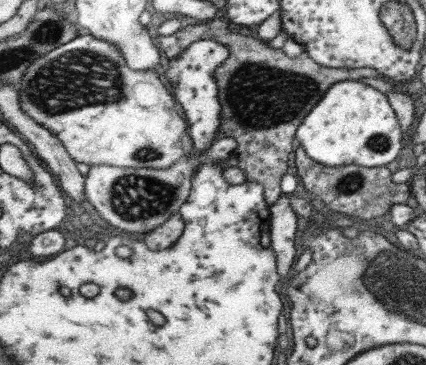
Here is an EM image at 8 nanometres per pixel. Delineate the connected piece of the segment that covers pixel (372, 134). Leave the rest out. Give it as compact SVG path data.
M358 80L340 81L329 88L326 101L322 101L322 105L306 117L306 125L298 129L298 143L305 154L326 167L359 165L369 168L394 160L403 146L402 131L385 94Z

